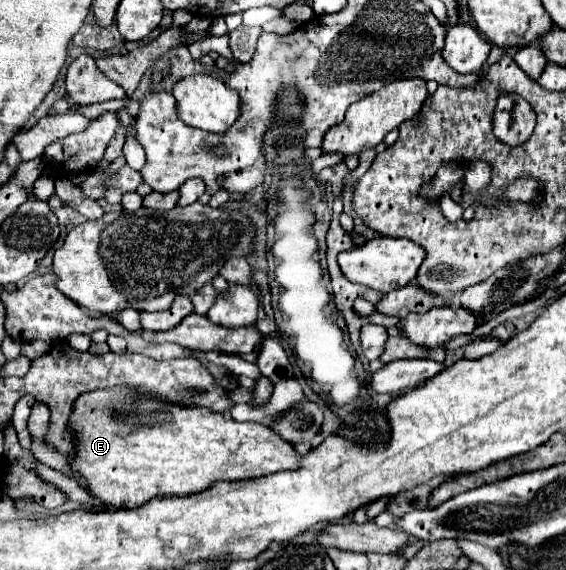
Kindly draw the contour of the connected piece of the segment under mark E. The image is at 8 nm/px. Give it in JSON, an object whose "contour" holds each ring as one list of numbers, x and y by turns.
{"contour":[[125,388,79,396,71,414,71,428,77,436,75,456,69,460,73,470,87,478,89,492,113,508,139,508,145,500,153,500,153,496,193,496,193,492,205,492,205,488,217,480,251,480,299,468,299,454,295,446,277,436,269,426,235,422,231,416,209,408,159,404,153,398,149,400,145,394,141,394,141,400,135,400,135,392]]}

